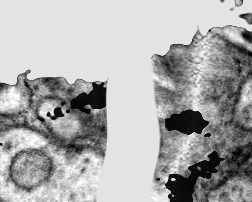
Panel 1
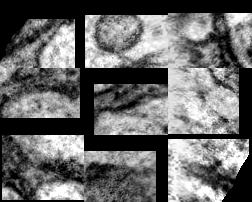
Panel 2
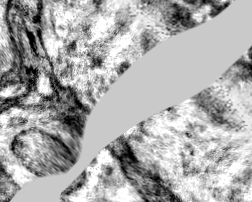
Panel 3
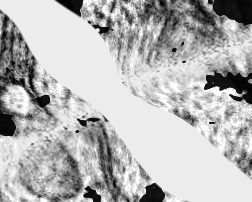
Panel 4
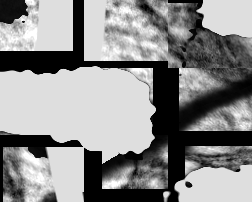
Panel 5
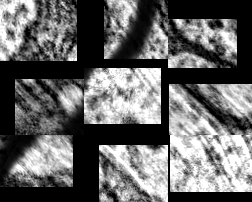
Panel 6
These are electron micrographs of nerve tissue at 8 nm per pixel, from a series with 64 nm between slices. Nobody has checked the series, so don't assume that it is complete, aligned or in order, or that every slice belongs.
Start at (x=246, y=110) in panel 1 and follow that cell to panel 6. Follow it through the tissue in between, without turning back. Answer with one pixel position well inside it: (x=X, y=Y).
(x=231, y=91)

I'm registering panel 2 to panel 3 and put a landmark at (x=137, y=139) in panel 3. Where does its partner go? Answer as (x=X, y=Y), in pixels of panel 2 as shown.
(x=113, y=114)

